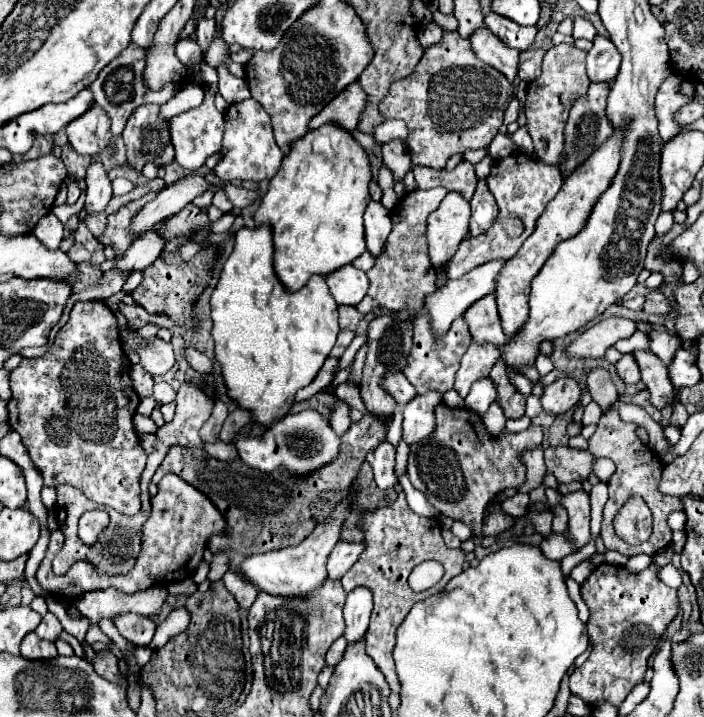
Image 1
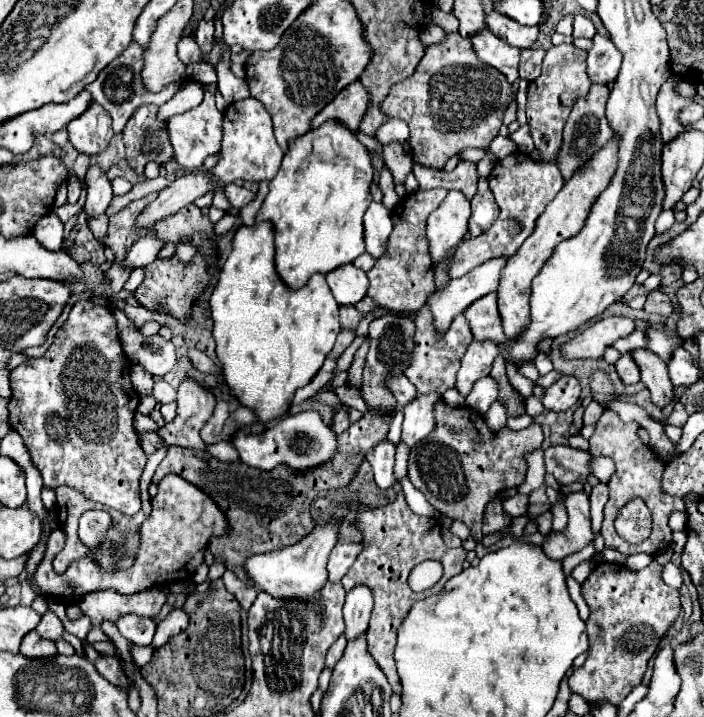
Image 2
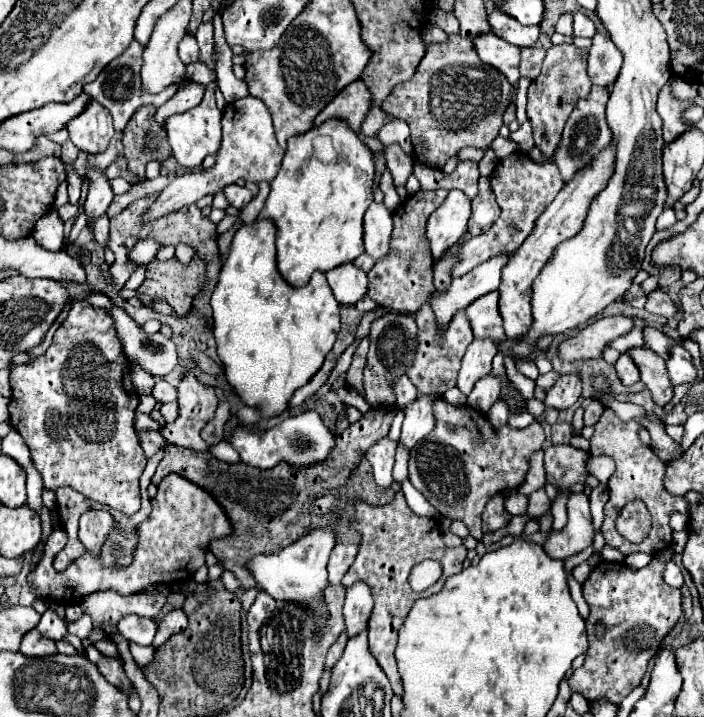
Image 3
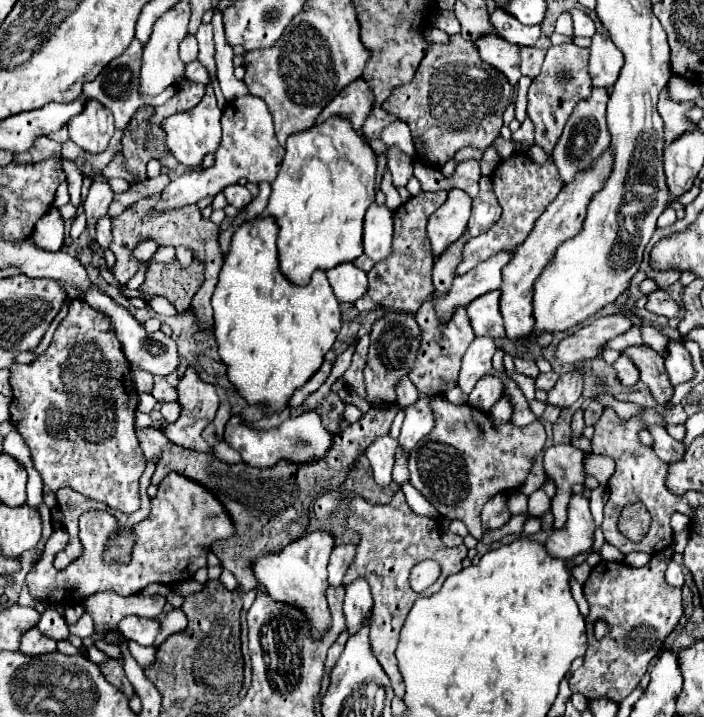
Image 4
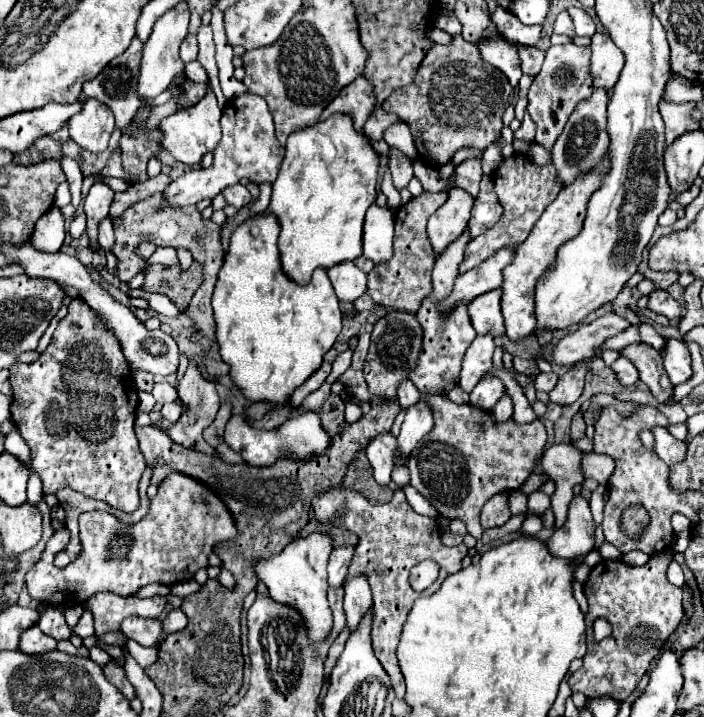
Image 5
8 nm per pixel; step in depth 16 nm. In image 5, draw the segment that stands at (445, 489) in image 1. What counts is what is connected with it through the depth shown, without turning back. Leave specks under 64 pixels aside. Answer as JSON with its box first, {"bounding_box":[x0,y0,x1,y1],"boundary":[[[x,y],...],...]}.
{"bounding_box":[410,396,546,540],"boundary":[[[426,396],[434,412],[434,428],[410,452],[410,484],[446,518],[462,520],[468,532],[480,540],[480,510],[500,492],[518,490],[532,472],[546,444],[546,428],[540,420],[518,426],[512,420],[496,424],[492,414],[470,404],[454,404],[440,396]]]}

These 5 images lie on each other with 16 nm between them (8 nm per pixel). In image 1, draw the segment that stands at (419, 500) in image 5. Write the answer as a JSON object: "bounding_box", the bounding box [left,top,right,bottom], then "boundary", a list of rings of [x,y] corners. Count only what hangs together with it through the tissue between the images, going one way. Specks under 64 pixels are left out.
{"bounding_box":[399,474,440,518],"boundary":[[[408,474],[401,476],[399,483],[402,484],[402,488],[404,488],[404,494],[406,494],[406,500],[408,500],[410,508],[412,508],[416,514],[420,514],[420,516],[430,516],[430,518],[438,518],[438,516],[440,516],[440,512],[426,500],[426,496],[424,496],[422,492],[418,492],[418,490],[410,484]]]}

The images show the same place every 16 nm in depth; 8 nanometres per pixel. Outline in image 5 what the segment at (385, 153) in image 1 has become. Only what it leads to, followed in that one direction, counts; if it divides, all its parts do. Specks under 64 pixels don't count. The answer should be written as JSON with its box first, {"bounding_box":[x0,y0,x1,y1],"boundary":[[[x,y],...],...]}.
{"bounding_box":[388,148,414,190],"boundary":[[[390,148],[390,154],[388,154],[388,168],[392,172],[392,178],[394,178],[394,186],[400,190],[400,188],[406,188],[410,178],[414,176],[412,174],[412,160],[408,160],[408,156],[404,156],[398,148]]]}

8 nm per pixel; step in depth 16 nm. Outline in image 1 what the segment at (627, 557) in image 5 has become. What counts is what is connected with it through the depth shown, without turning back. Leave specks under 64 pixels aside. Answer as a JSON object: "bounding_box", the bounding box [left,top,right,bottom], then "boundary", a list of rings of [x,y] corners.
{"bounding_box":[625,554,652,573],"boundary":[[[639,554],[630,557],[625,568],[632,573],[638,573],[645,569],[647,566],[649,566],[651,562],[652,562],[651,556]]]}

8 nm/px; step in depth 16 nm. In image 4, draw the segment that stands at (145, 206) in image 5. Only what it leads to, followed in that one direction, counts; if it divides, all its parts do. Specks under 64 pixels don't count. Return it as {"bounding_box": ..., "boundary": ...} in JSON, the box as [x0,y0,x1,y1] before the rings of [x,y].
{"bounding_box":[110,194,222,332],"boundary":[[[152,194],[148,198],[142,198],[138,202],[134,202],[132,206],[128,206],[120,216],[112,218],[112,248],[110,250],[116,256],[112,276],[116,278],[116,282],[120,286],[124,286],[132,278],[132,274],[142,266],[136,260],[132,260],[132,248],[140,240],[152,238],[160,246],[180,246],[182,244],[182,246],[192,248],[194,256],[206,264],[206,282],[200,288],[200,292],[196,292],[196,296],[192,300],[192,306],[190,306],[190,312],[198,316],[198,320],[200,320],[200,324],[206,332],[212,332],[214,322],[212,322],[211,296],[214,292],[214,286],[218,282],[218,272],[222,268],[222,252],[220,252],[220,244],[218,244],[218,226],[214,222],[210,222],[208,218],[204,218],[196,204],[184,206],[184,208],[178,208],[178,210],[170,210],[170,212],[160,214],[160,216],[150,216],[148,212],[158,202],[158,198],[160,198],[160,194]]]}

